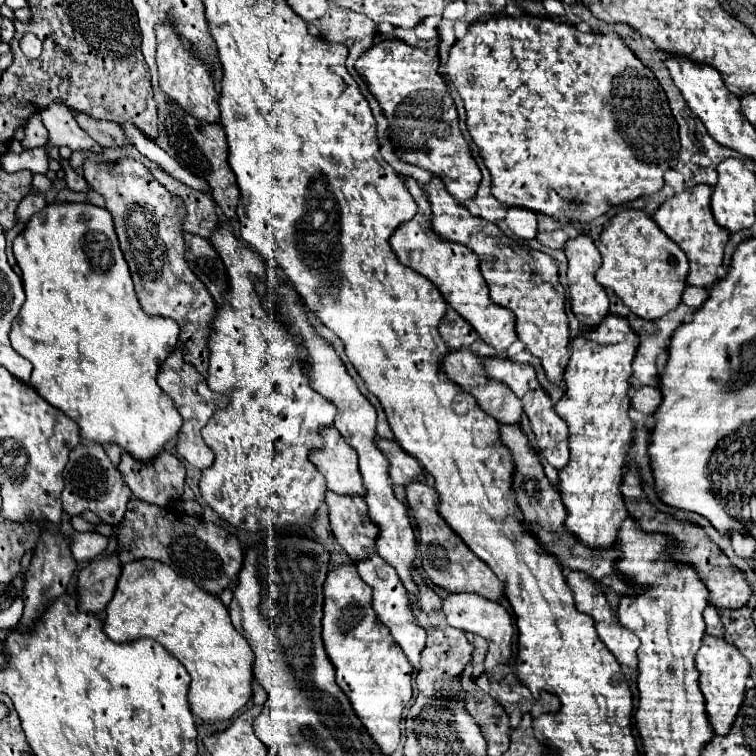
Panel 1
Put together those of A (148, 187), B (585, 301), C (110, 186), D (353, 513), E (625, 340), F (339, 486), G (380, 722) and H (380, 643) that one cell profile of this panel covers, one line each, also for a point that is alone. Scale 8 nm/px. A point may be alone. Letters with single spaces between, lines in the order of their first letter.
A C
B
D
E
F
G H

